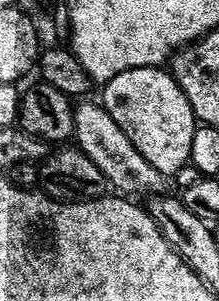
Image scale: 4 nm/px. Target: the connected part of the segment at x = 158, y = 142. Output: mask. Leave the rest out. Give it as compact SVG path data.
M163 66L126 69L126 73L118 73L118 77L103 84L102 91L104 110L118 121L118 129L130 137L134 149L138 149L161 175L175 177L178 169L189 163L190 141L198 120L171 70Z

